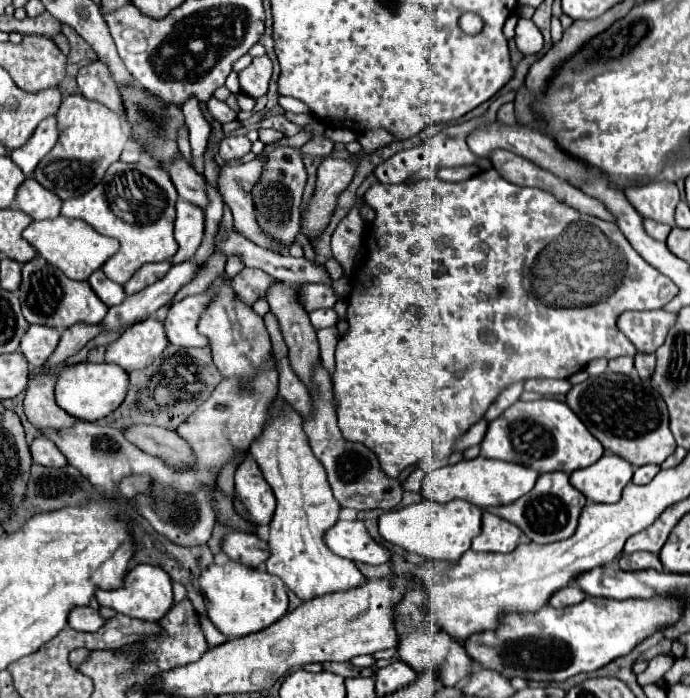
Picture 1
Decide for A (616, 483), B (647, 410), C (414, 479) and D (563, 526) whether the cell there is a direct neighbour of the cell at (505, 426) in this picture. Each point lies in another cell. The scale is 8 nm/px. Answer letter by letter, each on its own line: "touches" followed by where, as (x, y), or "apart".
A: touches (588, 465)
B: touches (585, 426)
C: apart
D: touches (556, 470)

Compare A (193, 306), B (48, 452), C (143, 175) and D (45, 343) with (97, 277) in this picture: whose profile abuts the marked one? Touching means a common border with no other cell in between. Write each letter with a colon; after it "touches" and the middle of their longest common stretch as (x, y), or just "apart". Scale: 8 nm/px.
A: apart
B: apart
C: touches (110, 279)
D: apart

